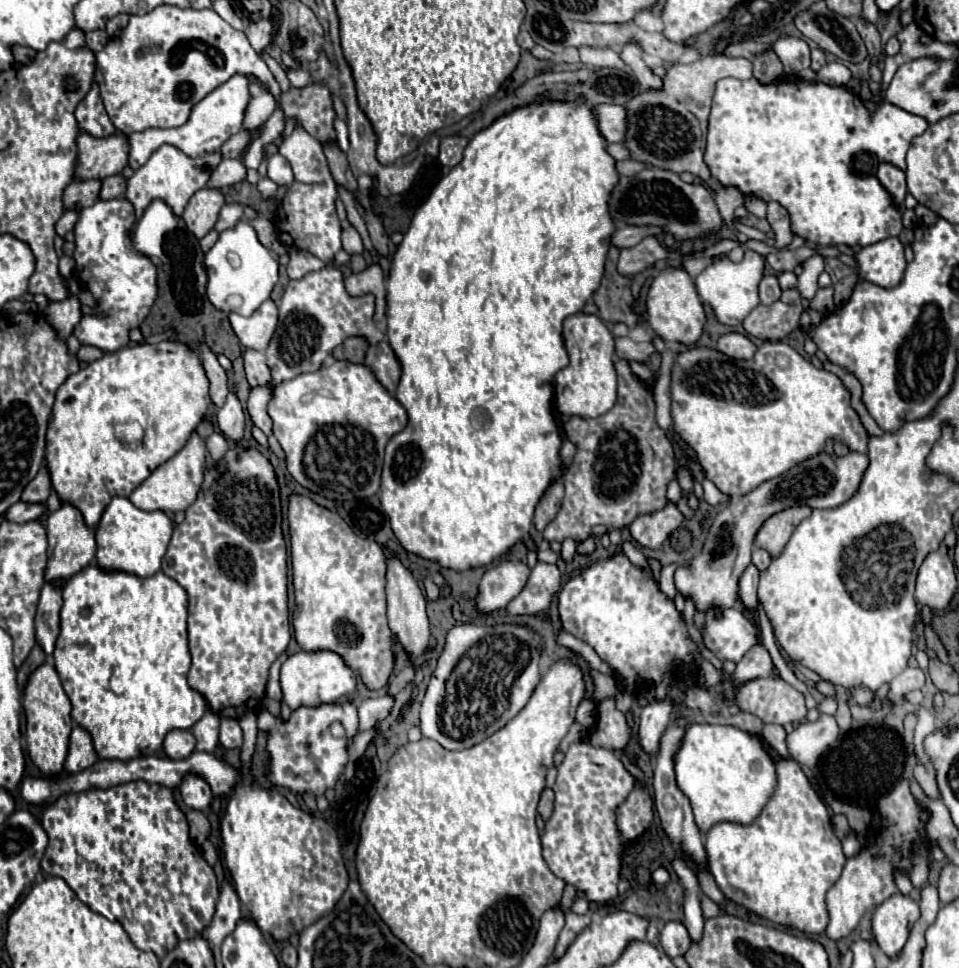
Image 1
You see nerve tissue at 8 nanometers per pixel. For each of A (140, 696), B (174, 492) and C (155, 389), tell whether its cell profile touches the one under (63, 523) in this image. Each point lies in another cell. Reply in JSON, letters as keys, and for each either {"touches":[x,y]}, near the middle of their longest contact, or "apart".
{"A":{"touches":[77,572]},"B":"apart","C":{"touches":[80,511]}}

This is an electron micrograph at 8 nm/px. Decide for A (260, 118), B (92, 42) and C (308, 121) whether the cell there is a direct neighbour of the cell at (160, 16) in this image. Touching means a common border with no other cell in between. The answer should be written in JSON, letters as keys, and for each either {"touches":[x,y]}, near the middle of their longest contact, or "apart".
{"A":{"touches":[275,105]},"B":{"touches":[104,46]},"C":{"touches":[282,107]}}

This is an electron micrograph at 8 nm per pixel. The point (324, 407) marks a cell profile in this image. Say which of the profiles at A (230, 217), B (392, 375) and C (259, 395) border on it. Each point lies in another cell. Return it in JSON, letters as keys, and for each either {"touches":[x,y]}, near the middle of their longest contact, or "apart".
{"A":"apart","B":{"touches":[378,380]},"C":{"touches":[268,412]}}

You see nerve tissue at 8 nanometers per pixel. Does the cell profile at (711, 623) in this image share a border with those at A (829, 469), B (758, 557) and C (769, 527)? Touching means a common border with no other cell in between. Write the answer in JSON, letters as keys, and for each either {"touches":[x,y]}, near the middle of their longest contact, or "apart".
{"A":{"touches":[716,608]},"B":"apart","C":"apart"}

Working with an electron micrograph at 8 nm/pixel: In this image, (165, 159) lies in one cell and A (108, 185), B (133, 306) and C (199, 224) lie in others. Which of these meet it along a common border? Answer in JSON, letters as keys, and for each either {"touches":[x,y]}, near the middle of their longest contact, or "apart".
{"A":{"touches":[126,187]},"B":{"touches":[131,204]},"C":{"touches":[189,198]}}

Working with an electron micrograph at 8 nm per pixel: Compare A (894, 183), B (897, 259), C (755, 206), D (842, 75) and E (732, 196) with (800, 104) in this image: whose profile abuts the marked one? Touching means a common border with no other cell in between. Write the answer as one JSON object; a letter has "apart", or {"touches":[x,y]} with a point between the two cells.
{"A":{"touches":[887,192]},"B":{"touches":[879,240]},"C":{"touches":[757,196]},"D":{"touches":[831,85]},"E":{"touches":[736,187]}}

